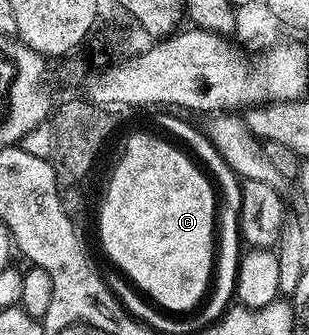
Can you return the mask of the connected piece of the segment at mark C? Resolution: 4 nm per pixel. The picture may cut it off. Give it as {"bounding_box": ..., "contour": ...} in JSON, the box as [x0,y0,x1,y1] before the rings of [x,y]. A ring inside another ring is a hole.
{"bounding_box":[97,132,217,314],"contour":[[[135,132],[122,141],[119,161],[114,164],[98,208],[97,240],[101,248],[103,244],[108,258],[124,272],[122,275],[144,297],[153,297],[155,276],[159,276],[158,307],[171,314],[187,314],[199,299],[198,304],[208,295],[213,280],[217,251],[217,192],[208,173],[182,147],[174,148],[170,139],[164,139],[158,140],[147,132]]]}

